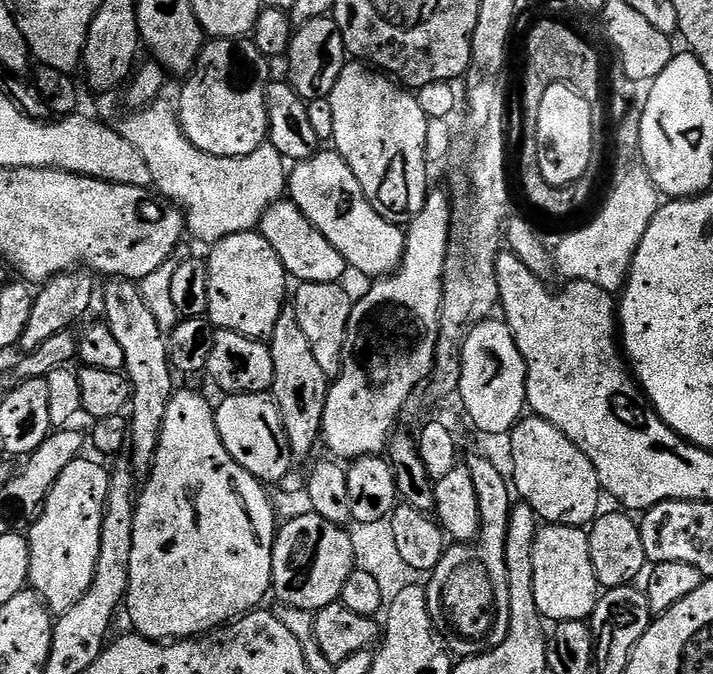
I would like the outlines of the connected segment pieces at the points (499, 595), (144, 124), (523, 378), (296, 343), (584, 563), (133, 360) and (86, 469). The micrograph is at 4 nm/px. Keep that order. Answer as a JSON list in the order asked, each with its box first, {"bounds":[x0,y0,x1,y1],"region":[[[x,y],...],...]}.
[{"bounds":[428,456,514,657],"region":[[[472,456],[466,460],[480,507],[480,534],[474,542],[456,542],[445,551],[438,566],[430,573],[428,609],[445,644],[457,657],[479,656],[497,648],[510,626],[510,594],[506,582],[504,543],[508,519],[514,507],[514,492],[509,481],[492,460]]]},{"bounds":[118,109,290,246],"region":[[[141,109],[132,114],[118,126],[119,133],[142,154],[150,170],[153,187],[159,189],[165,201],[179,206],[186,213],[186,228],[196,240],[201,240],[207,246],[215,246],[227,236],[236,236],[239,232],[253,231],[261,223],[263,216],[271,207],[274,207],[286,196],[286,189],[290,179],[286,161],[274,146],[265,142],[254,154],[249,156],[212,156],[204,158],[204,151],[198,150],[189,141],[184,144],[185,138],[182,130],[176,130],[179,120],[172,120],[176,114],[168,110],[156,110],[145,114]]]},{"bounds":[458,318,528,436],"region":[[[500,318],[482,320],[468,331],[459,351],[461,380],[458,399],[464,403],[473,426],[488,436],[511,433],[525,415],[528,403],[528,367],[511,328]]]},{"bounds":[270,311,330,459],"region":[[[295,311],[281,312],[276,329],[270,333],[271,358],[274,361],[274,382],[270,389],[271,397],[276,405],[278,421],[281,422],[293,457],[304,459],[319,443],[325,414],[325,398],[330,387],[326,377],[318,365],[312,352],[309,339],[300,328]]]},{"bounds":[534,524,602,622],"region":[[[568,524],[541,527],[534,542],[534,602],[541,617],[548,622],[587,621],[601,595],[602,589],[594,574],[594,562],[590,562],[587,531],[571,528]]]},{"bounds":[104,279,174,478],"region":[[[113,279],[104,292],[104,316],[114,339],[122,345],[122,354],[126,354],[124,372],[131,386],[130,401],[130,468],[137,477],[144,478],[152,471],[152,461],[156,459],[156,447],[160,441],[162,422],[166,418],[168,399],[173,394],[172,376],[174,369],[168,362],[168,341],[165,332],[154,320],[139,287],[131,280]]]},{"bounds":[27,458,109,614],"region":[[[78,458],[58,474],[58,482],[50,490],[36,517],[27,529],[28,549],[30,550],[30,570],[28,584],[31,591],[40,595],[40,599],[48,605],[49,612],[59,614],[70,610],[70,606],[78,603],[92,585],[94,570],[98,562],[98,546],[102,534],[102,518],[104,517],[104,503],[108,501],[109,469],[95,464],[92,460]]]}]

